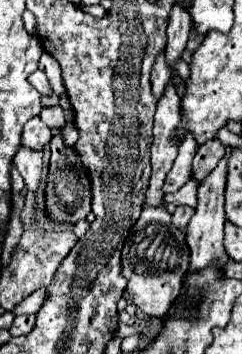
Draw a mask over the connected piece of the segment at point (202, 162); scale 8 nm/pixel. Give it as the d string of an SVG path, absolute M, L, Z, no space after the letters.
M219 139L203 143L197 149L197 155L193 157L193 177L197 179L197 183L201 183L209 175L209 171L217 167L219 159L223 159L223 153L225 153L225 145Z

